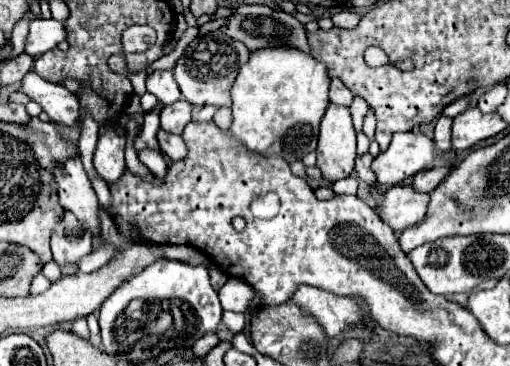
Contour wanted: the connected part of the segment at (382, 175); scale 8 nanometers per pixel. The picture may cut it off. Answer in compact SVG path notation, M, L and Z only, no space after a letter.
M418 130L396 132L392 136L390 148L374 158L372 170L378 178L378 184L396 186L414 174L432 168L436 158L456 164L456 154L452 150L438 154L436 142L426 134Z

